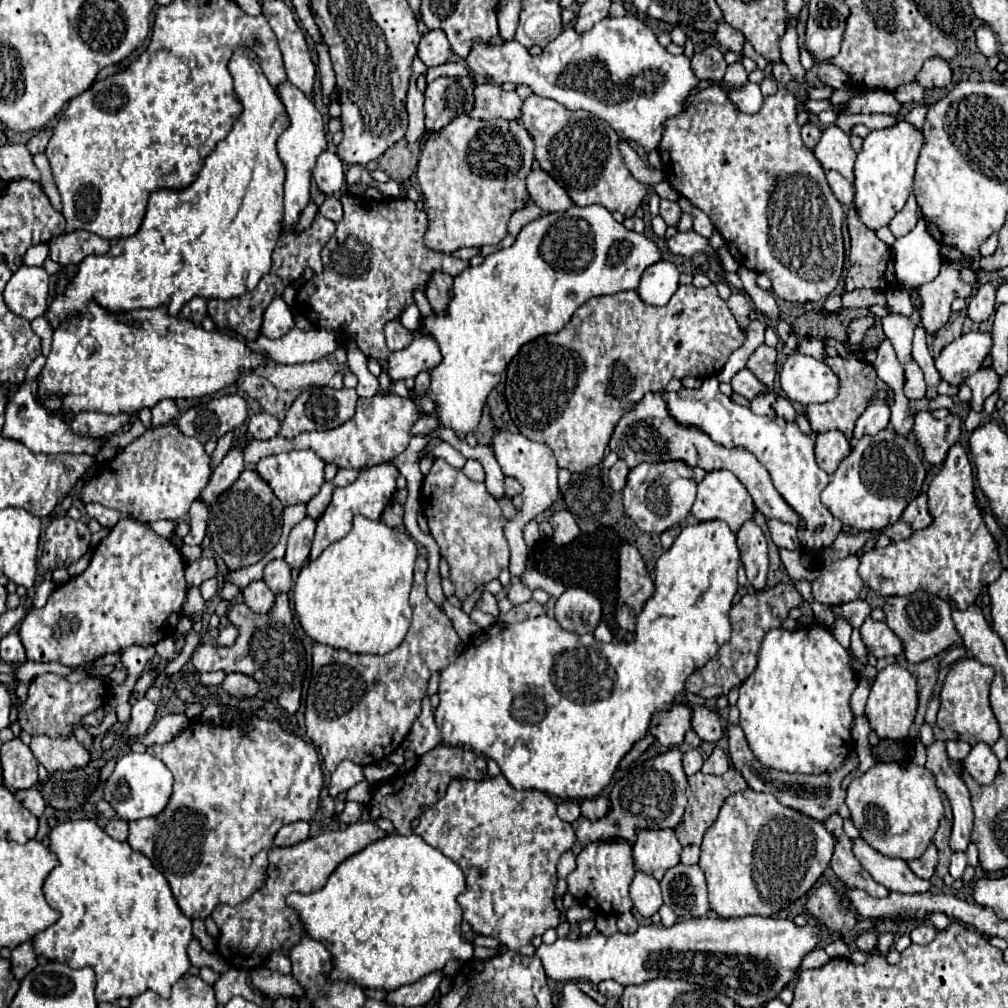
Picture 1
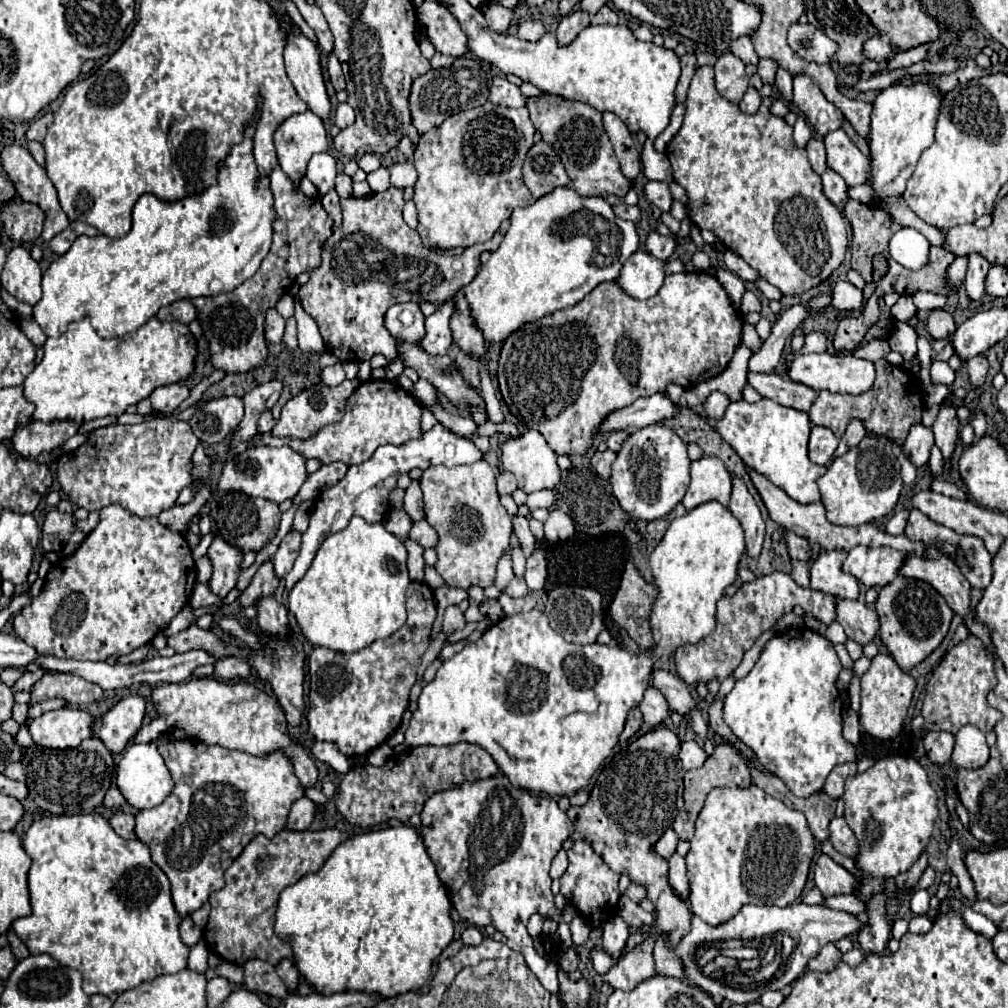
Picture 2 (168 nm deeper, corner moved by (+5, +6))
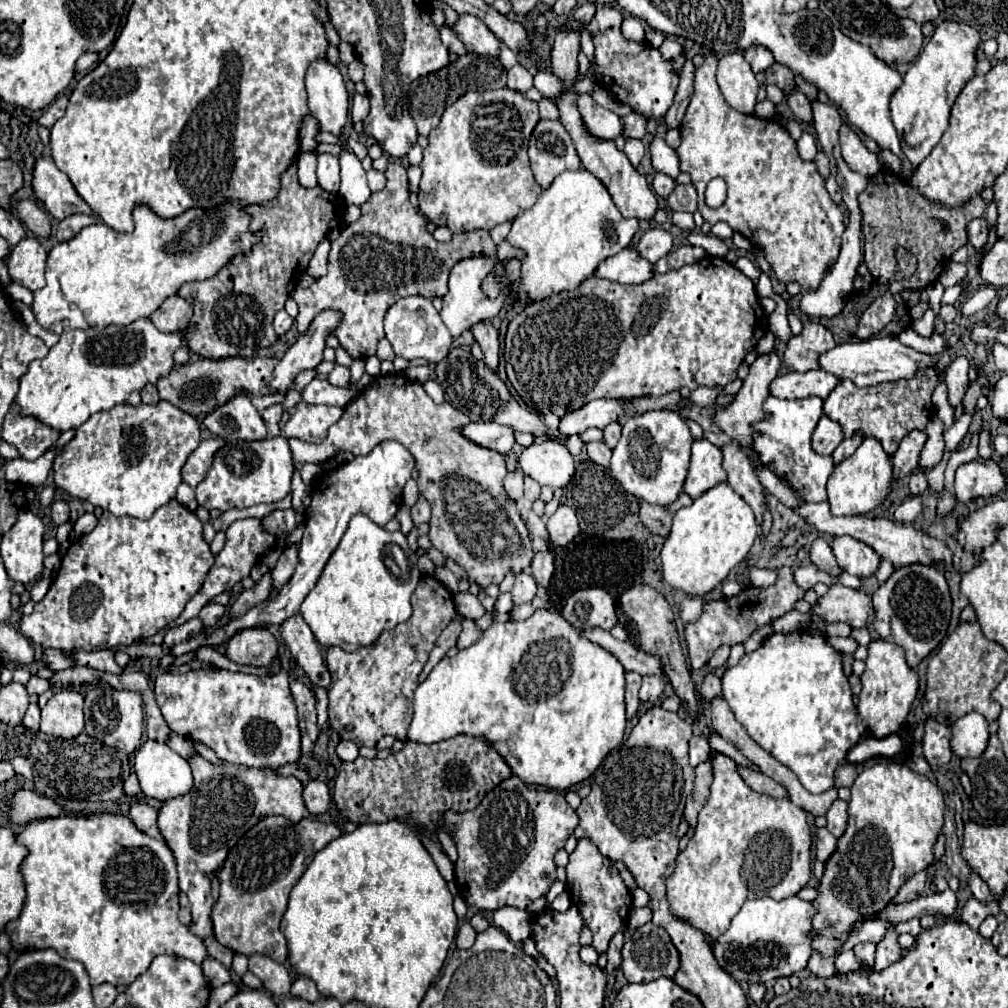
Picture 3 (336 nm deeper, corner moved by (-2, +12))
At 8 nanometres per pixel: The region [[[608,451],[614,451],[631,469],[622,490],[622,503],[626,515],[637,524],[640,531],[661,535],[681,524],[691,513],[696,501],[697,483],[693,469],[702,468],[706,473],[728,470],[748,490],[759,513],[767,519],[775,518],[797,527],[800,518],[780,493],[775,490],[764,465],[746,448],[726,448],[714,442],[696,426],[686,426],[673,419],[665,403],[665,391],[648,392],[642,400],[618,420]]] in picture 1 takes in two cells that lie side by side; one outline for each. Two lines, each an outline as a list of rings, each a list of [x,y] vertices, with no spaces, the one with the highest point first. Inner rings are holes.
[[[665,391],[644,394],[642,400],[634,408],[623,414],[614,427],[608,451],[616,452],[619,459],[624,460],[630,469],[636,468],[643,462],[658,464],[665,461],[684,461],[690,468],[700,467],[706,473],[728,470],[746,487],[757,511],[767,519],[775,518],[795,527],[800,523],[798,514],[786,504],[784,498],[775,490],[768,471],[764,465],[760,464],[754,454],[751,454],[744,447],[726,448],[714,442],[700,428],[676,422],[670,415],[668,403],[665,403]]]
[[[684,461],[658,464],[643,462],[636,468],[631,468],[621,493],[626,515],[637,524],[640,531],[655,535],[661,535],[675,524],[681,524],[691,513],[696,495],[697,483],[693,468]]]

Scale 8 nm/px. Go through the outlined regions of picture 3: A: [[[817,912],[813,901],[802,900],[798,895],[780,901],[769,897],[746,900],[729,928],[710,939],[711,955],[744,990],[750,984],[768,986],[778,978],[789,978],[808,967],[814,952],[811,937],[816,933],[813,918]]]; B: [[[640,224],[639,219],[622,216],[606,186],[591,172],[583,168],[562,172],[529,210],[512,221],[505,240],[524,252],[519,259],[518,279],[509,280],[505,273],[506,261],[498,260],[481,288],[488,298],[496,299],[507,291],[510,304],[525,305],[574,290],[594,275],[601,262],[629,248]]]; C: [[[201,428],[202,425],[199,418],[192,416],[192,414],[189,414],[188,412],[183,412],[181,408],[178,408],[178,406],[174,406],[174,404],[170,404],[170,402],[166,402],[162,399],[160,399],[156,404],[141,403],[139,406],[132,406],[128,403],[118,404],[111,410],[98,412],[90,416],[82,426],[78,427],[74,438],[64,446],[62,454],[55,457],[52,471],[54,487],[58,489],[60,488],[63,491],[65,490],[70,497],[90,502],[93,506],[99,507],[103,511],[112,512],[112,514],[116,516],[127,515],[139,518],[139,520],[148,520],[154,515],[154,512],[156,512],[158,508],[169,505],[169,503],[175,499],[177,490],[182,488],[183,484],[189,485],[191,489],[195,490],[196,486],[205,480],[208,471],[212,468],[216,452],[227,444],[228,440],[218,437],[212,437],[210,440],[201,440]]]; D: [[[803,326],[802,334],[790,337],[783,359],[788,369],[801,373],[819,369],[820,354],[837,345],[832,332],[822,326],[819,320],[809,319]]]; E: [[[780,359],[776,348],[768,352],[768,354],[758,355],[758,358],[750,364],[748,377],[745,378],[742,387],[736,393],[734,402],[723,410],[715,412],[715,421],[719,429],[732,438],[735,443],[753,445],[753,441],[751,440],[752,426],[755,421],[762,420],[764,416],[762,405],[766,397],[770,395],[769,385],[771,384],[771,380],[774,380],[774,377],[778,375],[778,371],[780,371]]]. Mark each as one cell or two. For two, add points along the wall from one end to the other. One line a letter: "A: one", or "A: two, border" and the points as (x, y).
A: one
B: one
C: two, border (201, 440), (187, 456), (181, 467), (180, 474), (183, 483)
D: one
E: one

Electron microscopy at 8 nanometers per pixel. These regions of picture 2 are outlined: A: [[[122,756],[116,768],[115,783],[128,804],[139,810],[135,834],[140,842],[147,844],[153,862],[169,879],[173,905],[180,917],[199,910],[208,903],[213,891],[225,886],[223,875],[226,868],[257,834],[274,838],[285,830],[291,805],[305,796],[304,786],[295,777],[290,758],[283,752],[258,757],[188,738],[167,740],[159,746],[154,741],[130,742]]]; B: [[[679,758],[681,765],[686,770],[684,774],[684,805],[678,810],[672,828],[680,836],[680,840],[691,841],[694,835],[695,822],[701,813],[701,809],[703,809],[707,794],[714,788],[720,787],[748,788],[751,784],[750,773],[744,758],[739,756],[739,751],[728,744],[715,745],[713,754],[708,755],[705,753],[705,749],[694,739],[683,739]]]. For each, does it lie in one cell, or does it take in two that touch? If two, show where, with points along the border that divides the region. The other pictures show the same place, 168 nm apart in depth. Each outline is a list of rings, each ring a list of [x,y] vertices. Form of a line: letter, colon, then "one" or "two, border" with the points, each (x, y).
A: two, border (158, 746), (157, 751), (172, 777), (174, 786), (163, 801), (154, 807), (139, 811)
B: two, border (707, 754), (701, 765), (686, 770)

